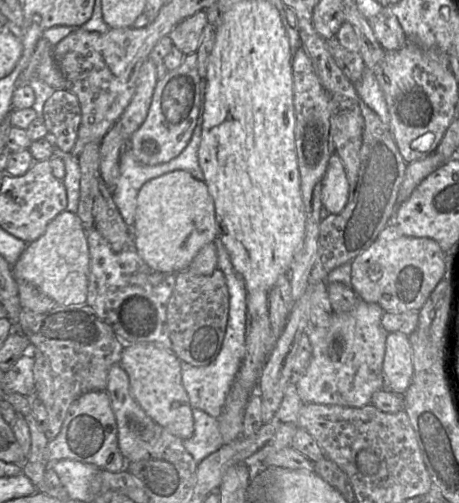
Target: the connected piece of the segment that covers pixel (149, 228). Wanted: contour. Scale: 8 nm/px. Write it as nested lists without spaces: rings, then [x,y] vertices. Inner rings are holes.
[[[186,171],[169,172],[147,181],[138,193],[135,223],[131,229],[134,247],[151,269],[163,273],[188,269],[198,252],[217,238],[215,207],[207,185]]]

